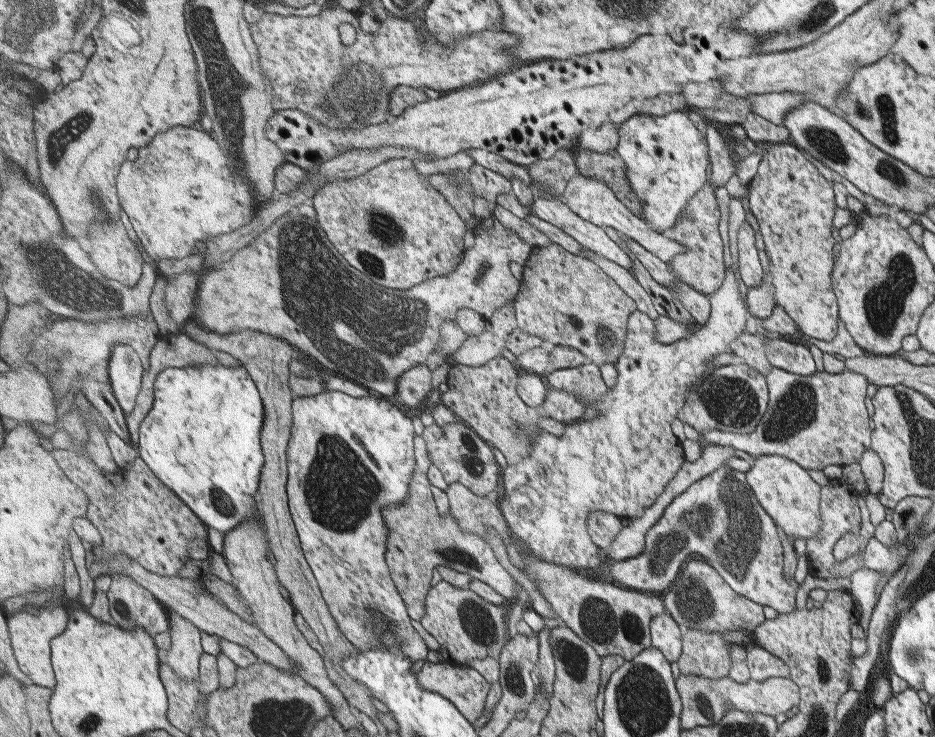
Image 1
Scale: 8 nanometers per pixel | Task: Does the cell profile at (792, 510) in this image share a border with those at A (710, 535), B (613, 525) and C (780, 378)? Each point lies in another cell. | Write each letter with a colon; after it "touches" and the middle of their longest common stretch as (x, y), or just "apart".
A: touches (761, 504)
B: apart
C: touches (784, 457)

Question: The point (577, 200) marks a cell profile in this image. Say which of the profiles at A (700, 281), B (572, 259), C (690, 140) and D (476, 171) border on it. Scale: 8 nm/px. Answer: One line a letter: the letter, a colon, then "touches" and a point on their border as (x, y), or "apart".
A: touches (677, 242)
B: apart
C: touches (650, 226)
D: apart

